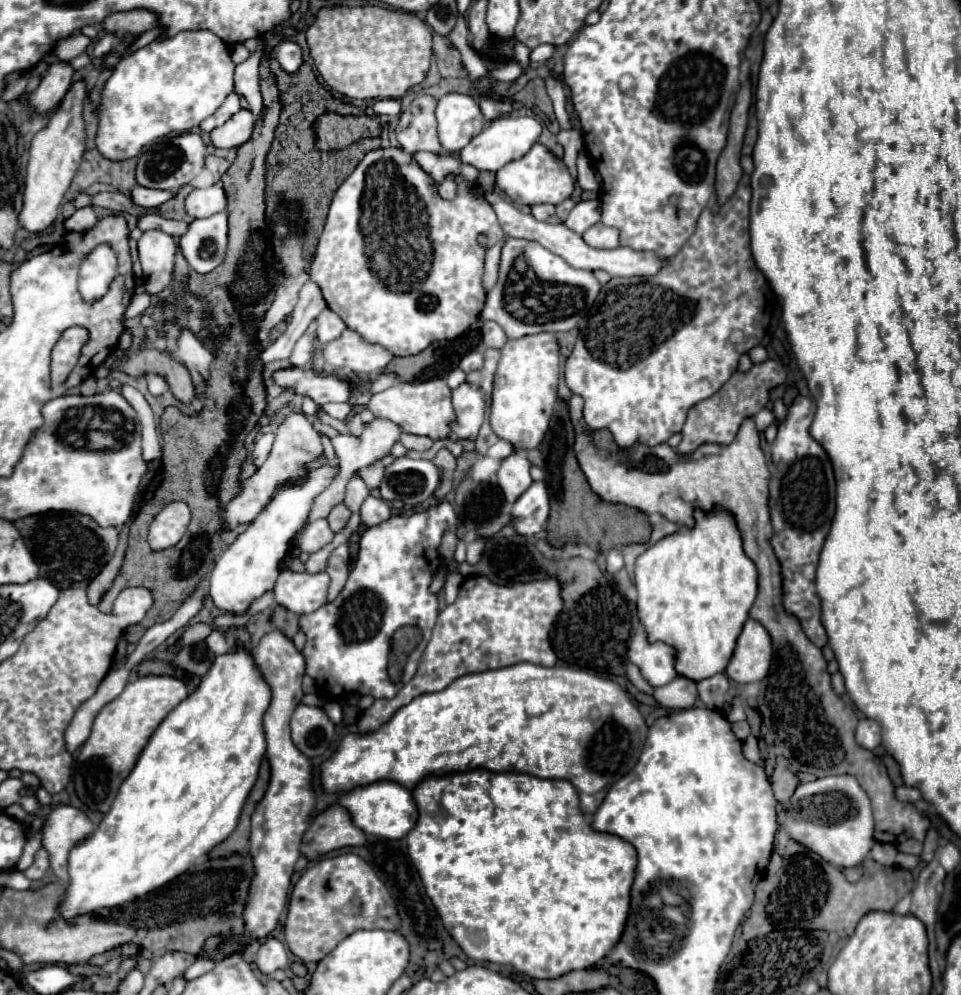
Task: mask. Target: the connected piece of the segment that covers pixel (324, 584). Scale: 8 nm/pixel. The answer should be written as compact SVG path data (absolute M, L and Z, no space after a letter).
M287 567L275 583L275 601L297 615L313 613L327 601L329 575L321 573L293 573Z

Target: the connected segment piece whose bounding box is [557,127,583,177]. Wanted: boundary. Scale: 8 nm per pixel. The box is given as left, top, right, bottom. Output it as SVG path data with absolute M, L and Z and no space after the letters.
M577 127L573 129L561 129L559 135L557 135L557 141L563 145L565 149L565 155L563 155L563 161L565 165L569 167L571 175L575 177L577 175L577 169L575 169L575 161L577 161L577 155L583 147L583 139L581 139L581 131Z

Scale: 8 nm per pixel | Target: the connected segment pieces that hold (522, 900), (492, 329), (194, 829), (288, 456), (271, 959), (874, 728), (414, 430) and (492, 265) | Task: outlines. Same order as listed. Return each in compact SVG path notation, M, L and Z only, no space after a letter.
M473 769L463 773L443 773L443 775L429 775L417 787L411 789L415 799L419 817L415 827L407 833L407 849L409 857L423 881L427 897L433 901L445 929L449 935L459 943L467 957L475 961L489 961L497 965L509 965L519 973L527 973L539 979L555 979L563 973L573 969L589 969L601 963L601 959L613 949L619 941L627 911L629 911L629 891L635 877L637 853L635 847L617 835L597 833L585 821L585 815L579 809L579 797L569 781L557 779L539 779L527 773L493 773L487 769Z
M485 321L485 325L483 325L483 345L501 349L505 345L505 341L507 341L507 337L505 337L505 331L499 327L499 323Z
M237 647L225 655L217 655L213 665L209 667L209 671L201 677L199 687L187 697L183 699L183 703L179 703L169 715L167 719L163 719L163 723L155 729L155 733L151 735L147 747L143 749L143 753L139 755L133 771L129 773L129 777L121 783L119 793L111 805L111 811L103 817L103 821L99 823L99 827L95 829L95 833L83 841L81 845L73 847L69 853L69 885L67 885L67 895L59 907L61 915L71 921L75 915L87 913L87 911L95 911L101 907L117 907L123 905L127 901L133 901L145 893L151 893L155 889L159 889L161 885L169 883L171 879L175 879L177 875L189 871L189 869L197 869L197 863L201 861L210 861L208 858L209 852L217 845L225 841L233 829L237 827L239 821L239 813L245 805L245 799L249 795L249 791L253 789L255 781L257 781L257 773L259 773L259 765L261 759L265 757L265 733L263 733L263 713L267 711L271 701L271 687L267 687L267 681L263 679L263 673L259 671L259 667L255 667L255 659L251 659L251 649L249 647Z
M303 413L287 415L285 423L275 433L275 443L267 461L257 469L257 473L249 481L245 481L243 491L223 509L225 525L233 529L241 523L251 523L263 511L263 507L267 507L267 503L275 497L277 487L299 485L307 475L307 465L317 461L319 457L323 457L323 443L321 435L313 429L311 421Z
M275 937L265 939L265 943L261 945L261 949L257 953L255 963L257 963L259 971L265 975L275 973L277 969L285 969L287 967L287 951L285 951L283 943L277 941Z
M861 719L857 725L857 743L869 751L873 751L881 743L881 727L877 721Z
M431 379L423 383L395 383L387 391L371 399L371 413L379 419L389 419L401 427L403 433L431 437L433 441L453 437L451 423L455 423L455 409L451 405L451 389L445 379Z
M501 243L493 245L491 249L487 249L487 255L485 255L485 275L483 275L483 289L489 293L493 287L495 287L495 281L497 281L497 271L499 271L499 251L501 251Z

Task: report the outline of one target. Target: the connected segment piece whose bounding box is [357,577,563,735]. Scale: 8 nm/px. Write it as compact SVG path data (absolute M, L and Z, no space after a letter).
M467 577L459 589L459 597L453 605L447 605L433 627L433 637L423 653L417 675L401 689L401 693L391 701L375 701L367 709L357 727L359 733L367 735L377 731L397 713L399 707L413 701L417 695L443 691L457 677L467 673L479 673L487 669L501 669L515 663L535 663L543 667L553 667L557 657L549 643L549 629L563 609L563 599L559 597L559 583L555 579L515 583L515 585L493 585L485 577Z

